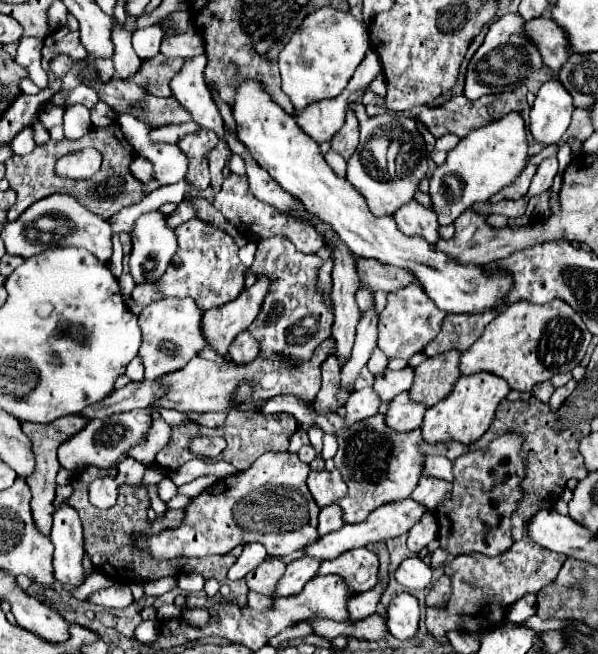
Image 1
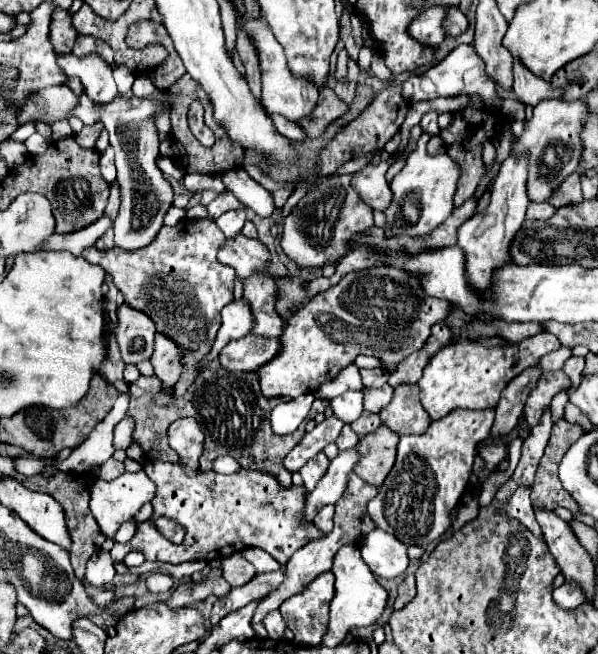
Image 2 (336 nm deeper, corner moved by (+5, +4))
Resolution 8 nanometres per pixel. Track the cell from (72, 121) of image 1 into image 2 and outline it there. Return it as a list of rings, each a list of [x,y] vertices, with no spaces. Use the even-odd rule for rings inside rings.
[[[32,134],[24,144],[26,144],[28,154],[32,154],[32,156],[34,156],[34,154],[44,154],[46,148],[50,146],[50,144],[40,136],[40,134]]]

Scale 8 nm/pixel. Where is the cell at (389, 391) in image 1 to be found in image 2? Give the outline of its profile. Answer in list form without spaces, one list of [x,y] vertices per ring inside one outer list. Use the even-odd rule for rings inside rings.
[[[362,390],[344,392],[342,396],[336,396],[336,398],[330,400],[332,414],[336,414],[336,418],[340,418],[342,422],[350,424],[362,414],[362,400],[364,400],[362,398]]]

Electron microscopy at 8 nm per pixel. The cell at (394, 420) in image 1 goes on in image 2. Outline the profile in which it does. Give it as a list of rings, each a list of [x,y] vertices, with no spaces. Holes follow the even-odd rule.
[[[354,448],[340,452],[334,460],[330,460],[326,474],[320,478],[318,486],[306,496],[302,520],[314,522],[314,516],[320,508],[338,502],[338,498],[344,494],[344,488],[348,482],[348,472],[352,472],[356,462],[358,462],[358,452]]]

